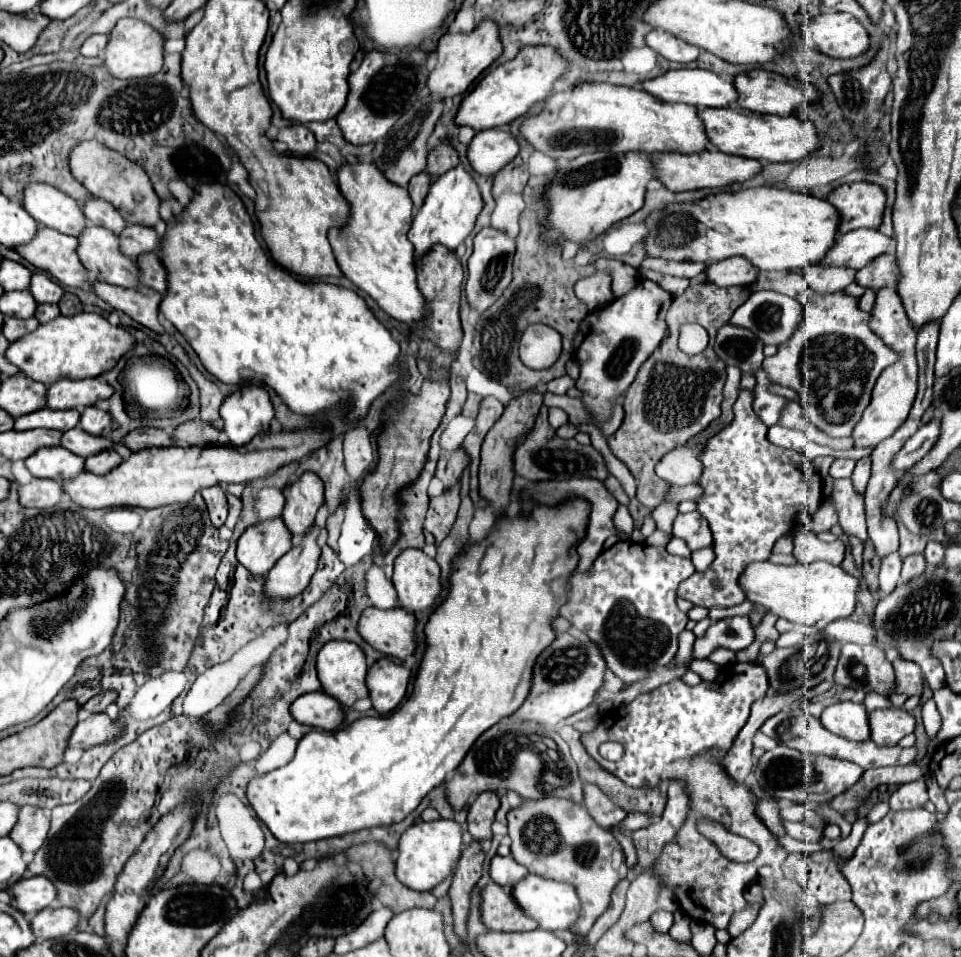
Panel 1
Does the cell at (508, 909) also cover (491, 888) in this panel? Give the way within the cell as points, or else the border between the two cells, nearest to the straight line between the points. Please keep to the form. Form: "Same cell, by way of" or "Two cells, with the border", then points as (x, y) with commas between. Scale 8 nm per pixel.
Same cell, by way of (499, 902)

